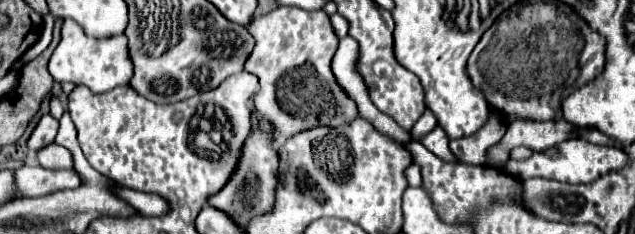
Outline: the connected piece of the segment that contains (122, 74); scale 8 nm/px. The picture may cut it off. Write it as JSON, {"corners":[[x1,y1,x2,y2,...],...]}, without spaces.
{"corners":[[64,19,62,39,52,53,48,69,56,81,72,81,76,85,86,85,94,93,106,93,118,85,128,85,130,77,134,75,134,65,130,61,126,35,118,35,102,41,92,39,84,35,82,27,72,19]]}

